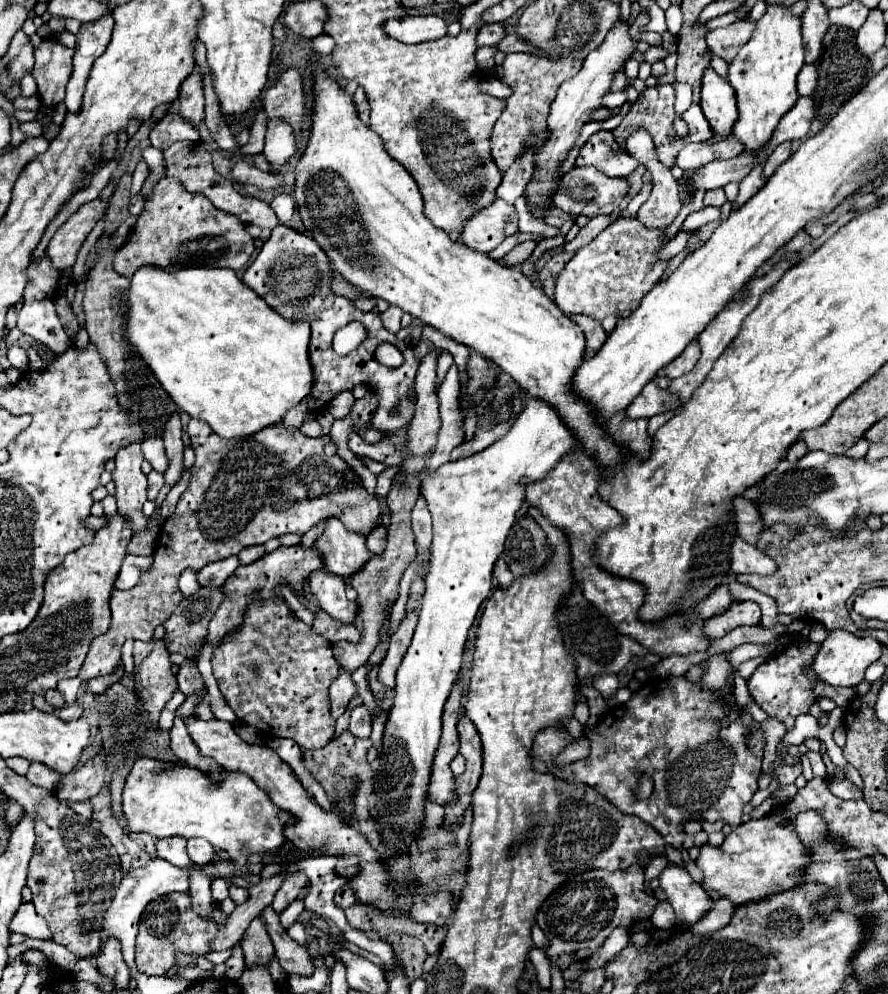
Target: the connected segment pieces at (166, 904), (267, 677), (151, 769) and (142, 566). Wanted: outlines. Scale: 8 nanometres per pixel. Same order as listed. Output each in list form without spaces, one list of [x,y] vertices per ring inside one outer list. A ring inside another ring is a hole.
[[[172,892],[168,896],[152,900],[140,918],[140,932],[136,938],[136,966],[148,976],[166,976],[172,968],[172,956],[176,950],[186,954],[206,954],[208,942],[218,932],[214,918],[204,918],[192,908],[190,894]]]
[[[256,596],[248,604],[242,626],[214,648],[212,670],[234,714],[262,734],[292,738],[308,750],[324,748],[332,740],[328,688],[340,674],[340,664],[332,654],[332,644],[298,620],[282,596]]]
[[[136,758],[122,792],[130,832],[152,834],[156,838],[204,838],[214,848],[220,848],[228,852],[230,858],[238,860],[246,860],[256,852],[262,854],[280,848],[284,844],[282,822],[286,822],[286,814],[276,810],[268,800],[268,794],[246,774],[222,770],[218,778],[218,782],[212,782],[210,774],[180,762]],[[244,846],[248,852],[246,856],[240,854]]]
[[[126,554],[118,580],[116,580],[116,588],[120,590],[130,590],[134,588],[142,574],[146,574],[152,568],[152,556],[134,556],[134,554]]]

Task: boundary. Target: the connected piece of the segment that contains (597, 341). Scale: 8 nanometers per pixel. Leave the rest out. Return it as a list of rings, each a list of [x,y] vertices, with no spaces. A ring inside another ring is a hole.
[[[570,316],[570,318],[582,328],[582,332],[586,336],[586,352],[584,352],[584,358],[588,360],[588,358],[592,358],[598,352],[598,348],[606,340],[606,332],[602,330],[600,322],[594,322],[592,318],[586,318],[586,316]]]

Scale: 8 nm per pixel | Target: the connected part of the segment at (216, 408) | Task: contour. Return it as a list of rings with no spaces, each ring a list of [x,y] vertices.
[[[174,264],[170,268],[162,268],[162,266],[138,268],[130,280],[130,290],[126,294],[124,340],[148,364],[148,368],[154,372],[154,376],[158,378],[162,388],[174,400],[174,404],[182,412],[186,412],[190,418],[204,420],[214,430],[214,434],[218,434],[220,438],[238,438],[238,436],[254,434],[254,432],[262,430],[262,426],[282,422],[284,414],[292,406],[300,404],[306,398],[306,394],[310,392],[312,374],[310,374],[310,364],[308,364],[308,354],[306,354],[306,346],[310,340],[310,324],[306,320],[290,322],[290,320],[284,320],[282,316],[274,314],[274,310],[270,310],[270,306],[266,306],[266,302],[262,302],[262,298],[258,298],[242,280],[238,280],[238,276],[232,268],[204,268],[204,266],[178,266],[178,264]]]

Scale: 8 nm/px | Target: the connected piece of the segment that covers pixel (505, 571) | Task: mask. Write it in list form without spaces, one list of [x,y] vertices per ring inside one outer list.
[[[502,558],[494,564],[494,576],[496,576],[496,580],[500,582],[500,586],[510,586],[510,584],[512,584],[512,580],[514,580],[514,576],[512,576],[510,568],[506,566],[506,562],[504,562]]]

